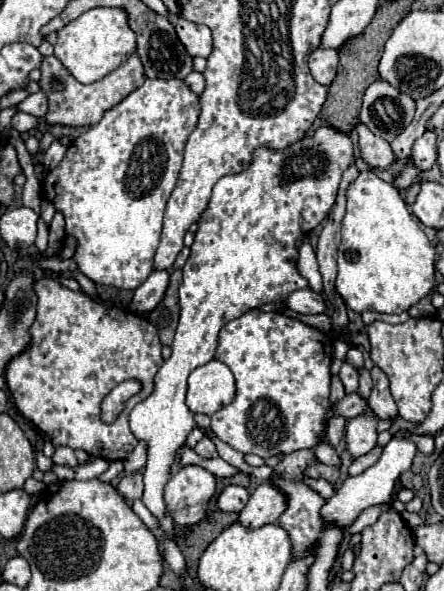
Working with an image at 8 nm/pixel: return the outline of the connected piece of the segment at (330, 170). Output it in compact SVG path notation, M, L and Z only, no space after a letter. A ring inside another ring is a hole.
M317 129L313 137L303 137L301 141L293 143L289 149L283 151L271 151L267 147L259 147L255 151L251 165L245 171L237 175L227 175L219 179L217 185L213 187L211 201L199 217L199 229L191 245L191 255L183 267L183 281L179 285L181 315L171 345L171 357L157 371L153 381L153 393L141 403L137 403L129 415L131 433L137 437L137 441L145 441L147 445L147 463L143 471L145 489L141 501L159 521L159 529L169 539L175 539L173 533L175 523L163 499L163 489L169 481L171 465L179 457L179 451L185 445L189 431L197 425L193 419L193 411L185 405L187 377L193 369L209 363L215 357L219 331L229 321L265 303L281 301L289 297L289 293L293 293L295 289L309 289L307 281L297 273L297 265L295 265L301 247L301 237L305 231L311 231L329 215L337 197L341 175L351 163L353 163L353 143L349 135L333 133L333 129Z

